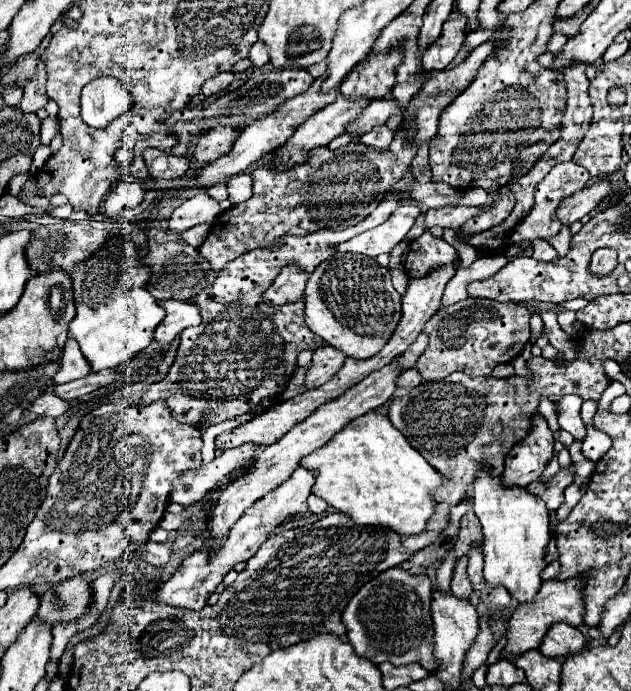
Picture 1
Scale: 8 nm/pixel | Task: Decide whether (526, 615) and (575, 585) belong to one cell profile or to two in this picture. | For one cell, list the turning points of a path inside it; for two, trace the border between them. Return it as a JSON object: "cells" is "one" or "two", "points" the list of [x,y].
{"cells":"one","points":[[556,603]]}

